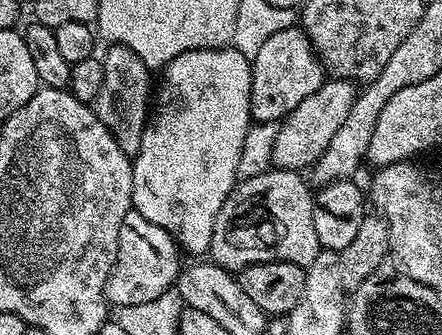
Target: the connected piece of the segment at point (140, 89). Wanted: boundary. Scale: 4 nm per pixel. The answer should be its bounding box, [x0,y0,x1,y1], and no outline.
[93,44,153,158]

